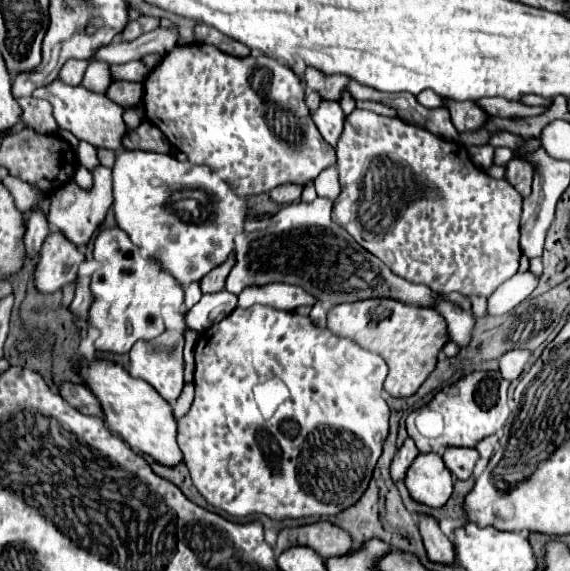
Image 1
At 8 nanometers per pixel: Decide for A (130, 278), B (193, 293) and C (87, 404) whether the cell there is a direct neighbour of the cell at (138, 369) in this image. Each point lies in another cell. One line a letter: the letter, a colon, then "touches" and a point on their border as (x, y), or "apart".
A: touches (144, 339)
B: apart
C: apart

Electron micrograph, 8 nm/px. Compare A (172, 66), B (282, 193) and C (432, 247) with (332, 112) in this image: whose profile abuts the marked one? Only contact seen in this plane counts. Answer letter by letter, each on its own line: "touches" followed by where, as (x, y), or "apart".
A: touches (320, 134)
B: apart
C: touches (341, 133)

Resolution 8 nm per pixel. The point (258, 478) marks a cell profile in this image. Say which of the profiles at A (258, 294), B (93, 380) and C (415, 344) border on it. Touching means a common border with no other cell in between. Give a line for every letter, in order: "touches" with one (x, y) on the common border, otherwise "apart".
A: touches (267, 305)
B: touches (177, 442)
C: touches (368, 351)

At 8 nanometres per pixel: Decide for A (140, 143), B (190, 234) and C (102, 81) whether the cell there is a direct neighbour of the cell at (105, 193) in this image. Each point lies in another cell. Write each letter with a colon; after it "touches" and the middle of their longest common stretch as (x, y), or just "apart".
A: apart
B: touches (112, 188)
C: apart

